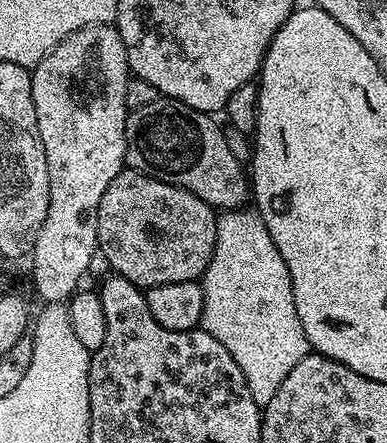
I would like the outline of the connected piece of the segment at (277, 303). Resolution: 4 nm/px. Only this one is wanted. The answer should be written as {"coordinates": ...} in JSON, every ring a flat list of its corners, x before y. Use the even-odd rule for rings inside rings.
{"coordinates":[[246,210,222,211,218,215,212,261,200,280,204,293,200,327,216,337,216,341,220,341,228,353,232,353,232,361,236,361,236,365,240,365,240,373,244,373,252,401,256,401,261,409,268,405,268,401,272,401,276,389,280,389,280,384,284,382,284,377,288,377,288,373,300,365,305,355,311,354,312,348,304,333,304,325,300,325,300,317,296,313,288,265,284,265,284,257,280,257,280,249,276,249,272,233,268,233,268,225,264,225,261,215,257,210]]}

